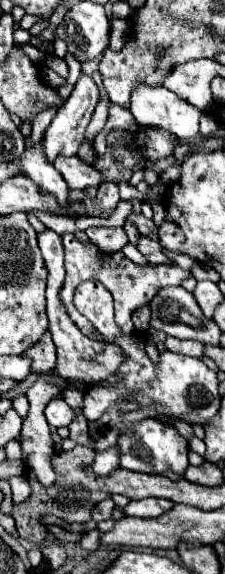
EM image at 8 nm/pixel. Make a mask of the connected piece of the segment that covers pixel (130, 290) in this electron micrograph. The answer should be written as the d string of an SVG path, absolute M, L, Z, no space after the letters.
M65 232L61 234L63 238L63 248L65 248L65 270L67 270L67 276L65 276L65 284L61 288L61 302L65 302L65 310L69 314L69 318L73 318L73 322L77 324L77 328L85 334L85 336L91 336L95 340L105 340L101 338L101 334L95 330L95 326L91 326L91 322L81 316L77 310L75 310L75 304L73 304L73 292L75 288L85 282L85 280L99 280L111 294L113 294L113 302L115 302L115 322L121 326L123 334L131 334L133 328L129 328L129 318L131 314L149 304L149 300L155 296L155 292L163 286L171 286L171 284L181 284L181 280L189 278L191 274L179 266L169 266L169 264L161 264L161 266L137 266L133 264L129 258L125 258L123 252L103 252L103 250L97 250L97 246L93 246L91 242L89 244L83 244L79 242L73 234Z

